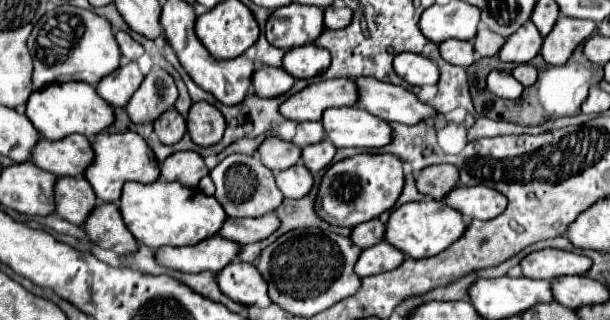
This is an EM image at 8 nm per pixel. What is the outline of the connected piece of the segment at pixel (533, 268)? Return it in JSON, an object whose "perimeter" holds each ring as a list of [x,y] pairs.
{"perimeter":[[[554,248],[532,252],[522,260],[524,276],[534,280],[554,280],[560,276],[586,276],[590,268],[592,260],[588,256]]]}

